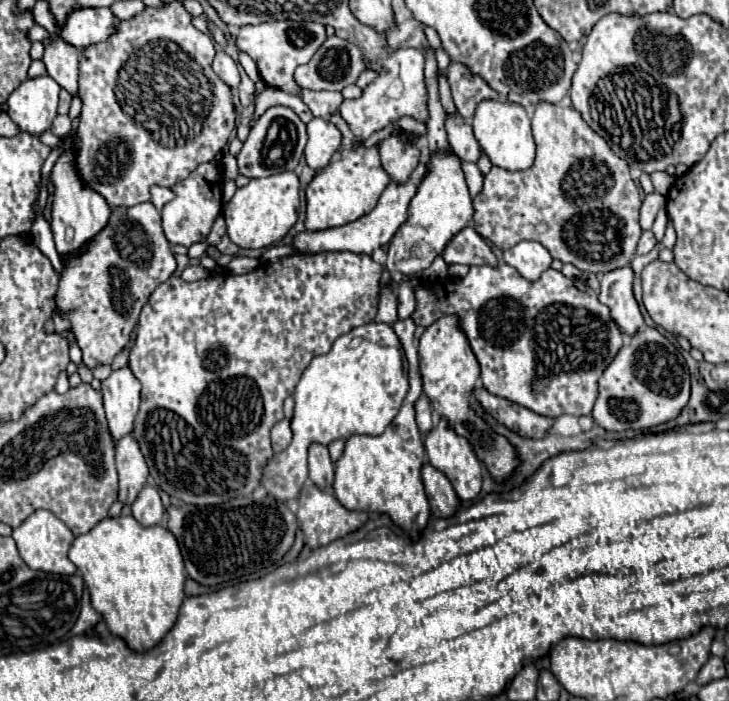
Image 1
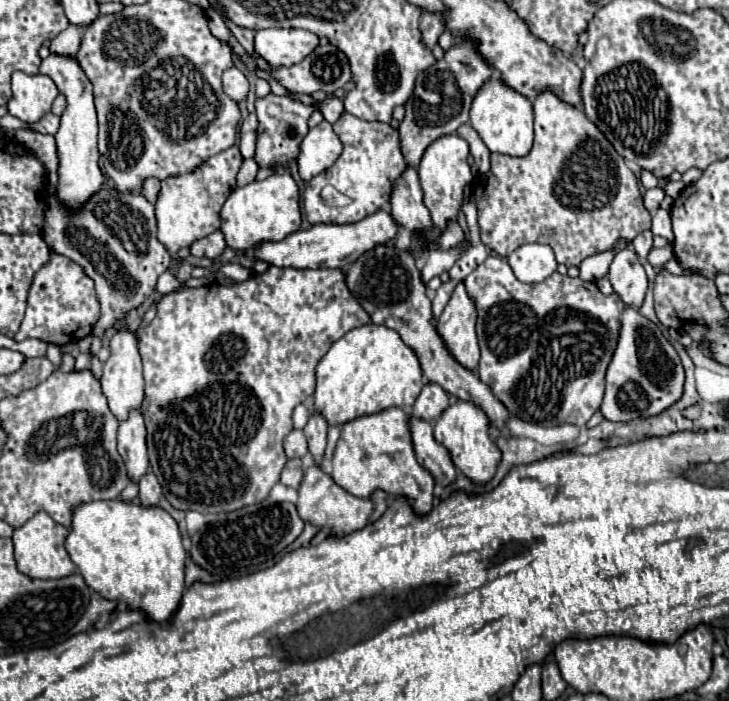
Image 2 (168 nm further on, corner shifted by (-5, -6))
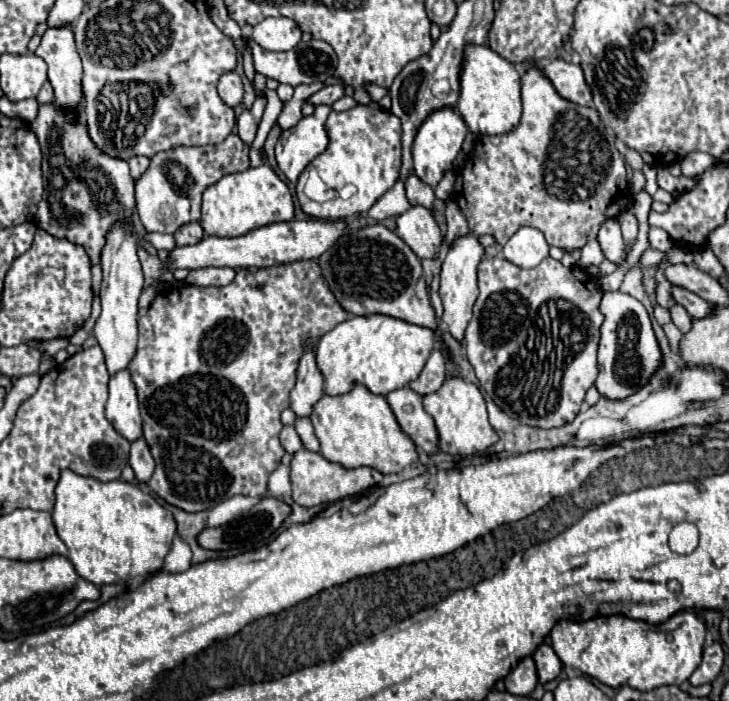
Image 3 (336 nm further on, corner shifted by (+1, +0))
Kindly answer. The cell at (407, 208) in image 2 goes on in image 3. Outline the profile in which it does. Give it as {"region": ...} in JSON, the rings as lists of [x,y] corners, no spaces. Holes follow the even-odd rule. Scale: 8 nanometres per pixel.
{"region":[[[412,205],[396,217],[396,233],[420,259],[434,259],[442,247],[440,227],[432,213],[422,205]]]}

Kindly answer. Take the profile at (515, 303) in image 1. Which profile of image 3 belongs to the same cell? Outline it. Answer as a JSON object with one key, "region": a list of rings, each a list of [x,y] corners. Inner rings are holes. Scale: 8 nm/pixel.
{"region":[[[484,257],[478,265],[478,287],[480,295],[474,305],[474,317],[466,329],[464,345],[482,389],[502,411],[522,425],[550,429],[570,423],[578,415],[584,395],[598,375],[596,353],[600,325],[604,321],[600,313],[604,291],[598,277],[590,277],[580,267],[564,267],[550,257],[534,269],[520,269],[498,257]]]}

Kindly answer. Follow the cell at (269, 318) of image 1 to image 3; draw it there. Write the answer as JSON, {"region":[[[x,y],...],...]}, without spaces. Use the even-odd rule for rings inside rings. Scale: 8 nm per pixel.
{"region":[[[296,261],[288,265],[276,265],[276,267],[266,267],[258,269],[256,273],[250,273],[246,269],[238,269],[236,277],[230,285],[226,287],[198,287],[198,285],[178,285],[174,289],[162,291],[156,295],[152,301],[148,313],[138,319],[138,351],[136,357],[130,363],[130,375],[132,381],[138,389],[138,401],[140,401],[140,411],[142,411],[142,421],[144,421],[144,439],[150,445],[152,457],[156,461],[156,471],[148,485],[152,491],[164,499],[166,503],[184,509],[184,511],[206,511],[234,495],[250,495],[250,497],[262,497],[266,491],[268,477],[272,471],[278,469],[282,455],[286,453],[278,441],[278,433],[282,429],[280,423],[280,413],[290,407],[290,391],[296,385],[296,371],[298,371],[298,361],[302,359],[306,349],[316,349],[316,343],[324,333],[334,329],[338,323],[348,319],[348,311],[336,301],[334,293],[330,291],[328,283],[324,281],[322,269],[318,261]]]}

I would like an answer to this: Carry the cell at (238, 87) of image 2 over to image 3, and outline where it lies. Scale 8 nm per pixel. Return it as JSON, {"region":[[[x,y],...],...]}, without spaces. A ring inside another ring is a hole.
{"region":[[[228,71],[218,79],[218,95],[230,107],[236,107],[242,101],[242,79],[236,71]]]}

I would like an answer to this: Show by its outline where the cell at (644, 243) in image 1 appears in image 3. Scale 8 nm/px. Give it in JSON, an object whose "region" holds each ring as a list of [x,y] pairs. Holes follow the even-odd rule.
{"region":[[[628,209],[628,211],[624,211],[618,219],[620,219],[620,227],[622,227],[624,239],[626,239],[628,243],[632,243],[632,241],[636,239],[636,235],[638,235],[638,221],[636,221],[634,213]]]}

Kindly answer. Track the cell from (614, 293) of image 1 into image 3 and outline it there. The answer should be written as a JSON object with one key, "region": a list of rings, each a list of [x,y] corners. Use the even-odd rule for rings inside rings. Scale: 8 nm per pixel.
{"region":[[[616,219],[606,221],[606,223],[600,227],[598,241],[600,241],[600,245],[602,245],[604,257],[606,257],[608,261],[612,261],[614,265],[622,267],[622,263],[626,261],[626,243],[624,243],[624,239],[622,239],[620,225],[618,225]]]}

